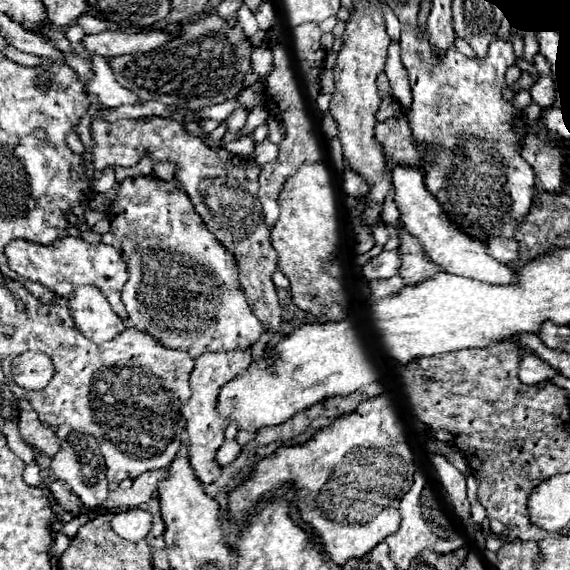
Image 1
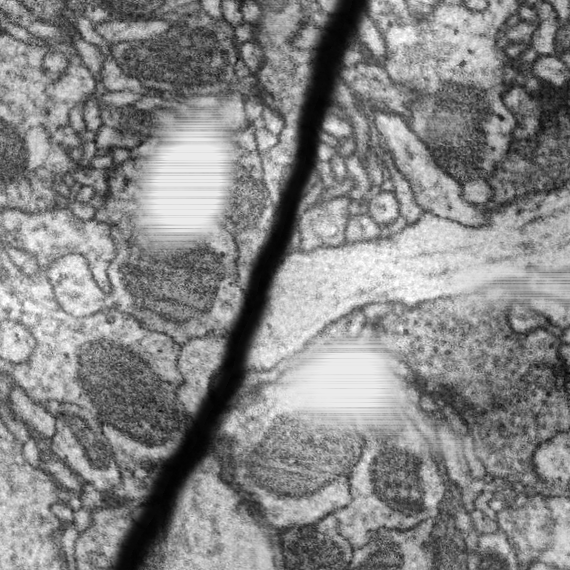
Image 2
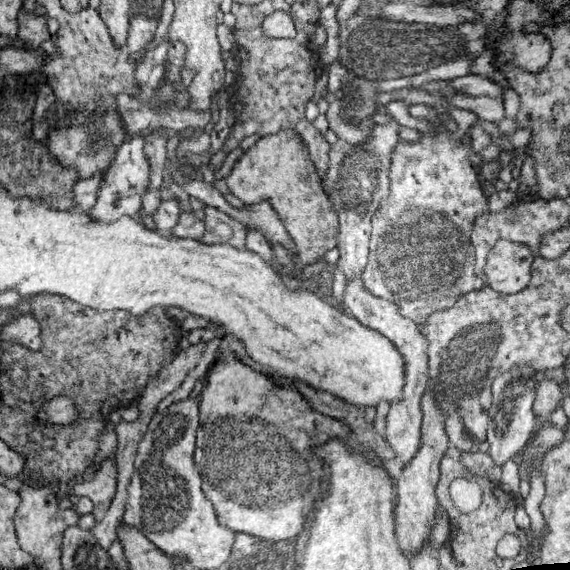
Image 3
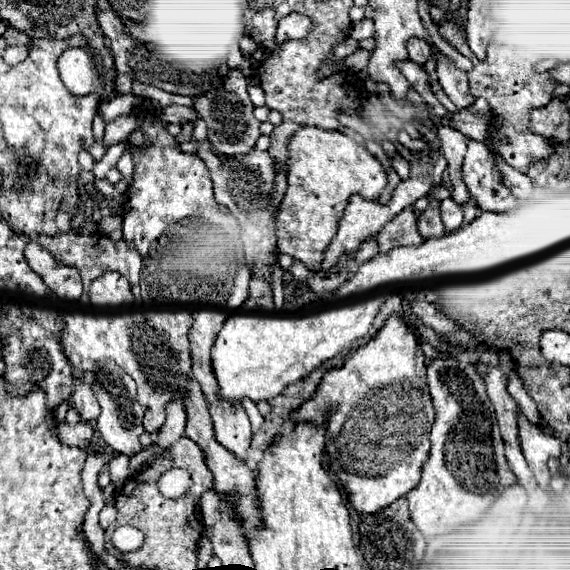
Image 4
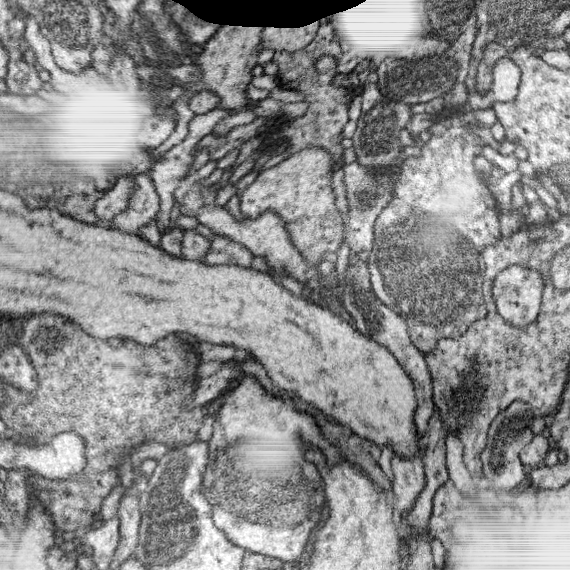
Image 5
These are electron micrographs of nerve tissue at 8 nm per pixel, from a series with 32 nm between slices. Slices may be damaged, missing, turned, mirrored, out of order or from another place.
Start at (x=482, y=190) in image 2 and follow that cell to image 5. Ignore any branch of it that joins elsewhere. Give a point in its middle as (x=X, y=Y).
(x=114, y=201)

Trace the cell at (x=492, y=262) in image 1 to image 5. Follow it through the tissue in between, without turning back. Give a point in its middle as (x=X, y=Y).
(x=143, y=205)

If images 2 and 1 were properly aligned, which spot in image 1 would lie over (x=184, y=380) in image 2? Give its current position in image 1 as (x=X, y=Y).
(x=191, y=395)

